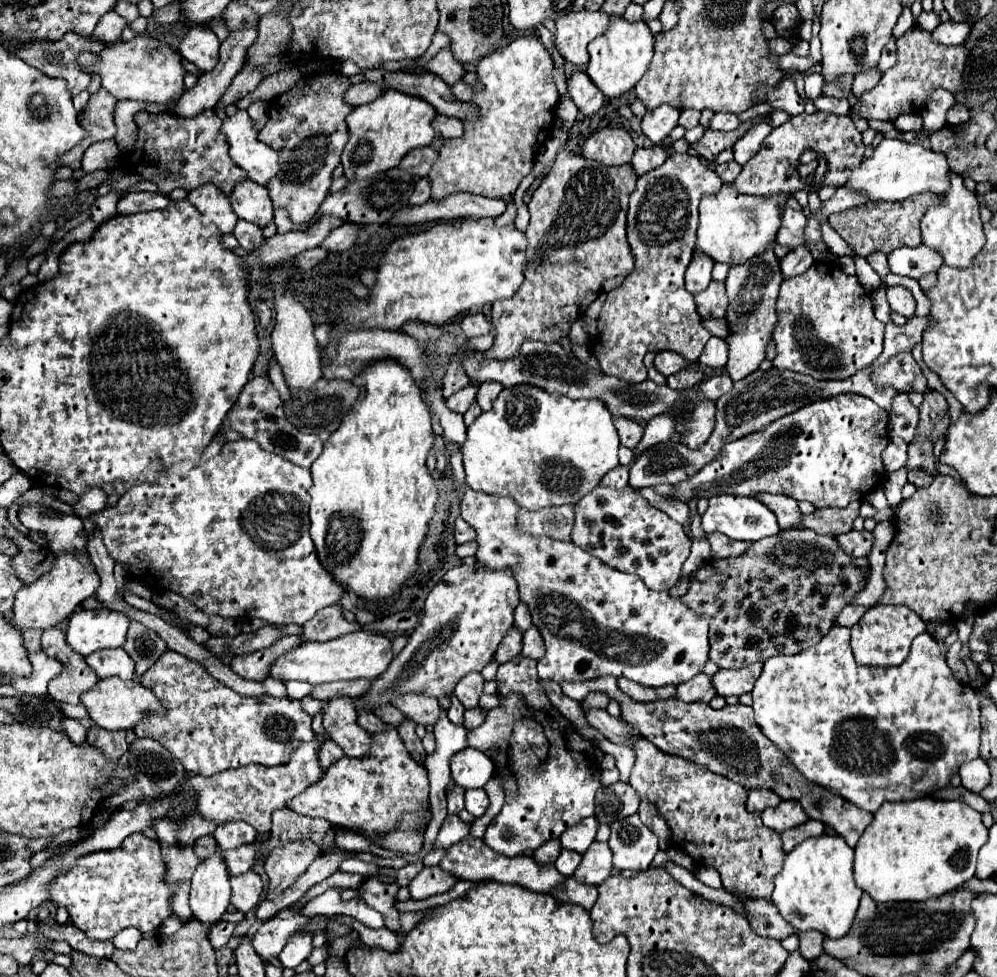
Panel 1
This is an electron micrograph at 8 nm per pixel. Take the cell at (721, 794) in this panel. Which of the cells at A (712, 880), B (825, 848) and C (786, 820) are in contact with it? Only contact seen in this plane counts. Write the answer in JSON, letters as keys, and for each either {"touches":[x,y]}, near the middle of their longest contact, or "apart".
{"A":{"touches":[716,871]},"B":{"touches":[775,875]},"C":{"touches":[766,826]}}

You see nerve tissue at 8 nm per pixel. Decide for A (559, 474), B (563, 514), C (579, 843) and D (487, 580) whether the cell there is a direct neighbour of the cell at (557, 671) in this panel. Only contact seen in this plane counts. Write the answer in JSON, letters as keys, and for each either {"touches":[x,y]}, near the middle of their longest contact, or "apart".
{"A":{"touches":[493,495]},"B":{"touches":[535,535]},"C":"apart","D":{"touches":[503,568]}}

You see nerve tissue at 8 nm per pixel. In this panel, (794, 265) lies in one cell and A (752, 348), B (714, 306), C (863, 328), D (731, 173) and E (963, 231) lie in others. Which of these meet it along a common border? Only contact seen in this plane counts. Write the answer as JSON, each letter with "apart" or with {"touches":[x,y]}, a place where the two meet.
{"A":{"touches":[781,269]},"B":"apart","C":{"touches":[801,273]},"D":"apart","E":"apart"}

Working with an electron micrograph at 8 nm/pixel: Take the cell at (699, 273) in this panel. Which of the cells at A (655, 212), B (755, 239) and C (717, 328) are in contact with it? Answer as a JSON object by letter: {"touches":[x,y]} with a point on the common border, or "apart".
{"A":{"touches":[684,274]},"B":{"touches":[706,254]},"C":"apart"}

